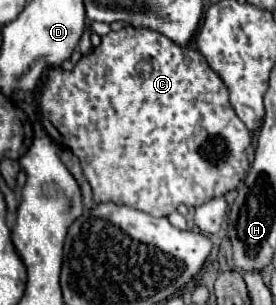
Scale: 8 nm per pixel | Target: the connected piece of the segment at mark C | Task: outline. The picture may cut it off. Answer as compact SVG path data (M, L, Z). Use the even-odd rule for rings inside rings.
M127 26L119 32L109 32L107 36L103 36L101 44L97 48L93 48L93 52L83 56L77 62L73 72L49 70L49 74L45 78L45 88L37 100L37 106L39 106L41 118L47 124L51 124L57 130L57 134L61 134L63 144L79 158L83 174L93 190L93 200L97 204L99 202L115 202L115 204L125 204L125 206L137 208L137 210L147 212L151 216L169 216L173 210L177 210L179 204L185 204L189 208L201 206L203 202L237 188L237 184L245 178L245 174L249 170L247 148L251 146L251 136L249 136L249 130L245 128L245 124L233 112L233 108L227 100L227 94L229 94L227 86L209 68L209 64L205 62L205 58L201 56L199 50L195 50L191 46L173 44L173 40L169 40L167 36L161 36L161 32L153 32L151 28Z

